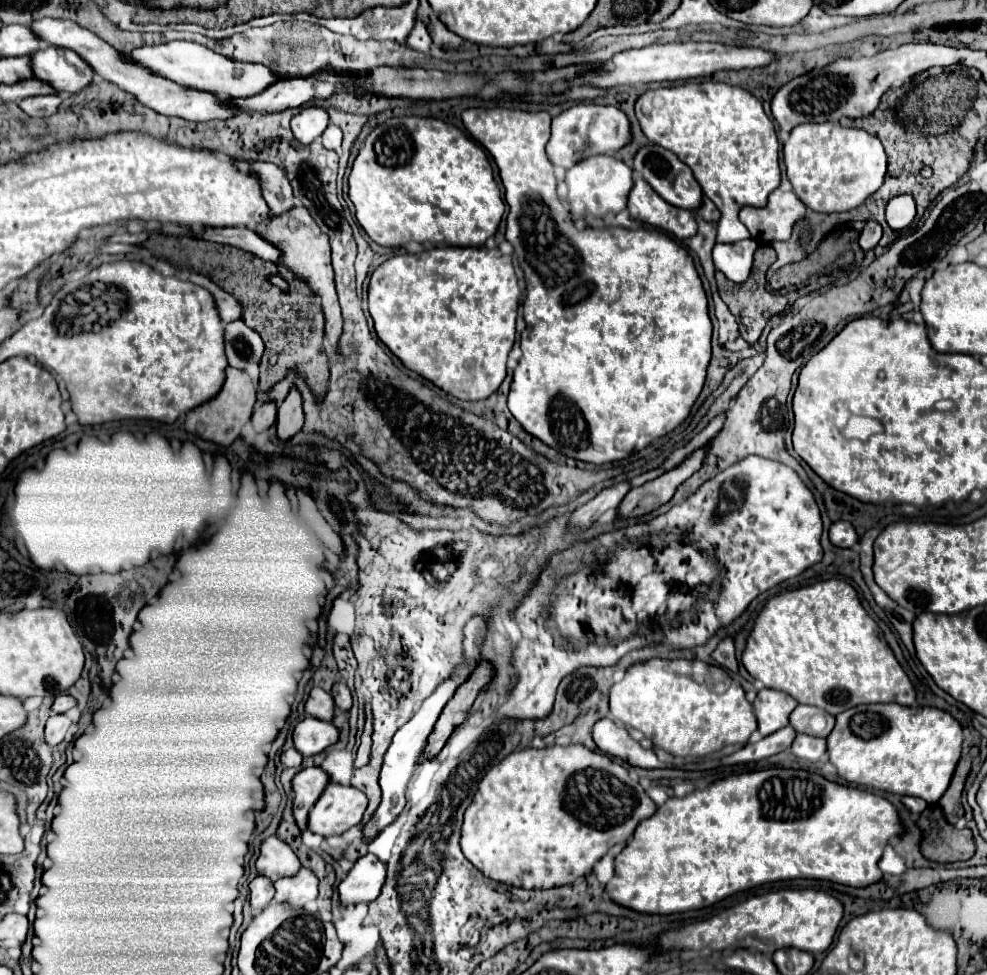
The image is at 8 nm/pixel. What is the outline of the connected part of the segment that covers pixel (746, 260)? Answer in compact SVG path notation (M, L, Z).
M753 238L735 242L735 244L715 244L713 262L719 272L723 272L731 282L745 282L751 272L753 252L757 250L757 242Z

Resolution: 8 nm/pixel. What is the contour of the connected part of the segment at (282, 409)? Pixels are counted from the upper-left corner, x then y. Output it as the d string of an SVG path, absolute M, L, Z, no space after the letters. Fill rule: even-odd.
M293 388L289 396L277 410L277 438L281 442L293 438L303 426L303 408L301 408L301 394Z

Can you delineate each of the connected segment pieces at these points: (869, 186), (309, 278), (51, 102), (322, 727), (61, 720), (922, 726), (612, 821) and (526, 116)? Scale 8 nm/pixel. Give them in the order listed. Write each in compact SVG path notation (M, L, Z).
M808 122L799 124L791 130L789 140L783 144L783 162L787 168L787 178L793 184L793 192L809 210L847 212L857 208L861 202L865 202L865 198L869 198L877 188L881 188L885 178L887 156L879 138L865 130L845 128L839 122Z
M295 206L293 210L273 216L267 224L259 224L257 232L261 238L269 240L273 246L277 246L283 252L283 264L289 266L299 280L307 282L309 288L315 292L315 296L321 300L321 308L325 314L325 336L327 336L327 348L335 354L339 354L339 338L343 330L343 318L341 318L341 308L337 300L337 290L335 290L335 274L331 266L331 246L327 234L319 230L315 220L311 218L309 210L303 206Z
M47 94L47 96L25 98L19 102L19 106L29 116L49 116L59 110L61 102L63 102L63 98L59 94Z
M313 716L303 718L293 730L293 744L303 756L313 756L323 752L327 746L335 744L339 730L331 722L317 720Z
M51 714L47 720L47 726L45 726L45 742L49 746L57 746L63 740L69 726L71 726L71 722L65 714Z
M861 704L835 716L833 732L827 736L827 754L839 778L849 784L919 796L935 804L949 786L961 756L961 744L963 732L959 722L939 708Z
M581 744L515 750L493 766L479 782L473 802L465 810L461 850L487 878L509 886L549 890L571 884L579 876L591 872L593 864L615 844L631 838L641 820L655 814L657 806L643 788L641 794L635 794L637 786L639 784L629 778L629 772L621 764Z
M467 108L463 114L463 124L467 132L483 146L489 150L493 156L501 182L505 186L505 200L509 204L509 214L507 214L507 232L505 238L513 244L517 260L525 272L525 278L529 282L527 286L527 298L523 304L523 316L525 316L525 330L521 334L521 350L523 356L515 368L511 392L509 392L509 412L513 418L523 426L525 432L547 444L549 448L555 448L557 452L565 454L567 458L581 460L587 464L609 464L627 458L633 452L639 452L647 448L653 440L669 434L675 430L691 412L695 400L699 398L705 378L707 378L707 366L711 360L711 318L709 318L709 308L707 308L707 296L703 290L703 284L699 280L699 274L693 266L691 256L683 246L679 246L673 238L657 232L657 230L625 230L625 228L615 228L607 226L603 232L583 228L579 230L571 218L569 212L565 210L567 206L559 202L557 198L557 180L553 176L553 164L547 160L545 154L545 144L549 140L549 126L551 126L551 114L547 110L517 110L517 108Z

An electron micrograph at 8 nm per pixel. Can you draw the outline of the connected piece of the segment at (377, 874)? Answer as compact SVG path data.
M375 854L361 856L349 870L347 878L339 884L341 904L371 902L379 896L385 882L385 864Z

